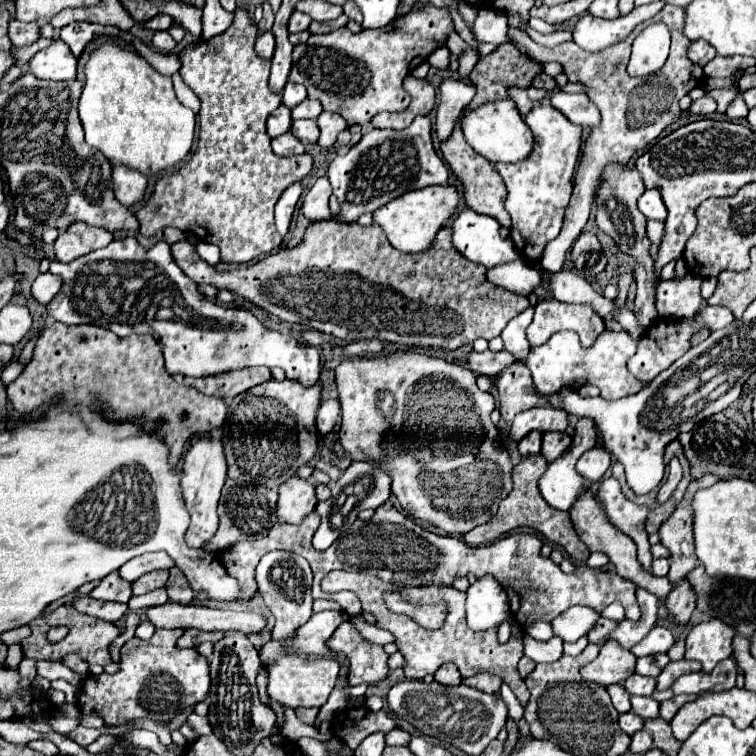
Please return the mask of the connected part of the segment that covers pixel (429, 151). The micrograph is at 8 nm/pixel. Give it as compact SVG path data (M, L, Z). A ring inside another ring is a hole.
M417 116L405 130L369 130L361 142L349 148L347 154L335 156L329 164L327 178L333 186L333 194L341 204L341 222L355 222L361 214L373 212L407 190L447 184L449 170L437 156L431 140L431 120Z

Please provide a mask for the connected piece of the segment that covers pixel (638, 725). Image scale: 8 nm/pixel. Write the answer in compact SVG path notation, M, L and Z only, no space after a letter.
M627 712L627 714L621 714L619 716L619 726L621 726L621 730L625 734L633 736L635 732L643 730L643 718L637 716L637 714L633 714L633 712Z

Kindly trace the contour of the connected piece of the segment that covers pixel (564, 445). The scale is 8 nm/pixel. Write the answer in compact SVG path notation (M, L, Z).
M547 432L547 434L543 434L541 454L545 456L547 462L553 462L569 448L569 444L571 444L571 438L565 432Z

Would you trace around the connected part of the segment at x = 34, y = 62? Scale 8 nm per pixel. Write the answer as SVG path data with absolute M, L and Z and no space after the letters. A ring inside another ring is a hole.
M55 40L39 50L29 64L31 74L39 80L75 80L77 74L77 58L63 40Z

